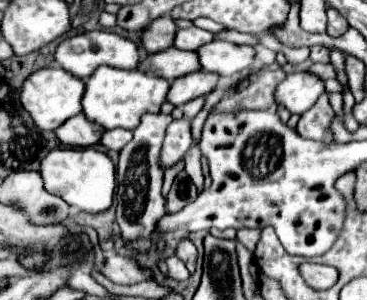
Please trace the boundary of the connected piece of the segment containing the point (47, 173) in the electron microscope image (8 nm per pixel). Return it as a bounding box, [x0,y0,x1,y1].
[40,147,116,213]

